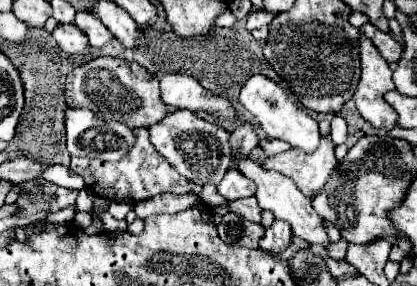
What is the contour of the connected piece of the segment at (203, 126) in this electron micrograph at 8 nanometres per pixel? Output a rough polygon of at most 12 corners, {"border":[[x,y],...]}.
{"border":[[178,109],[152,125],[154,149],[186,179],[218,185],[230,133]]}

